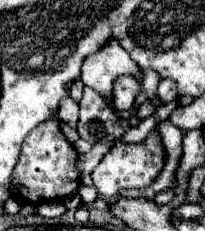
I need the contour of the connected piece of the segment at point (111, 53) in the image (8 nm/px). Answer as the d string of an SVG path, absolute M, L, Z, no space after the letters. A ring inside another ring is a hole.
M113 38L107 40L99 48L99 52L87 56L81 68L81 80L85 82L85 86L93 88L103 98L113 98L113 82L117 80L117 76L125 76L125 74L137 80L143 78L141 68Z

